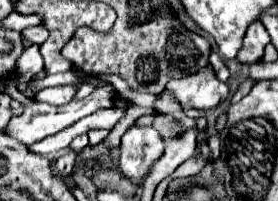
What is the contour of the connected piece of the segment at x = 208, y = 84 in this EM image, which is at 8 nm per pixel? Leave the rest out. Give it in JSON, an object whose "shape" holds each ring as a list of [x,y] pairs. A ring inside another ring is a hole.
{"shape":[[[206,65],[204,71],[196,71],[182,79],[172,79],[166,89],[174,93],[182,107],[194,107],[202,111],[216,109],[230,97],[228,85],[216,79],[212,65]]]}

